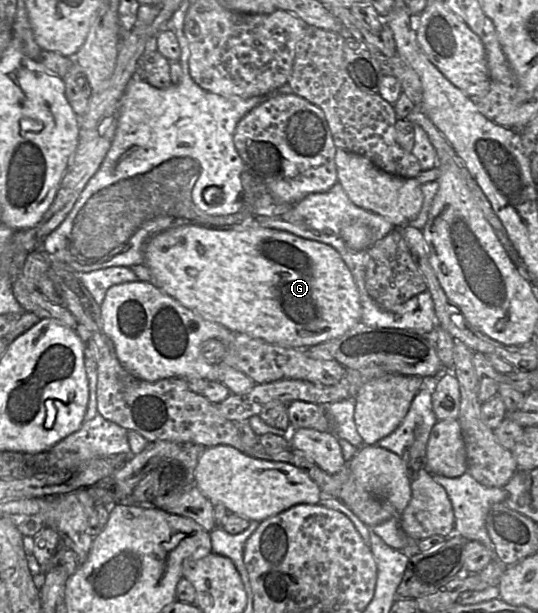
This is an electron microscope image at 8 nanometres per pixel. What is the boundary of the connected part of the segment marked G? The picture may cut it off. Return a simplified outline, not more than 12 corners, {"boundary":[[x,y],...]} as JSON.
{"boundary":[[271,228],[148,240],[160,290],[306,349],[361,322],[337,251]]}

